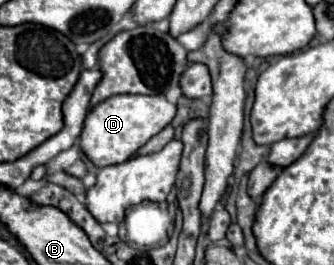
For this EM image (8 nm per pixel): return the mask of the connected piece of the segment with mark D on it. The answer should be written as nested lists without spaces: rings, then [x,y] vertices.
[[[112,95],[88,111],[80,135],[80,147],[96,167],[124,163],[148,139],[160,133],[174,115],[176,105],[172,105],[164,95]]]

